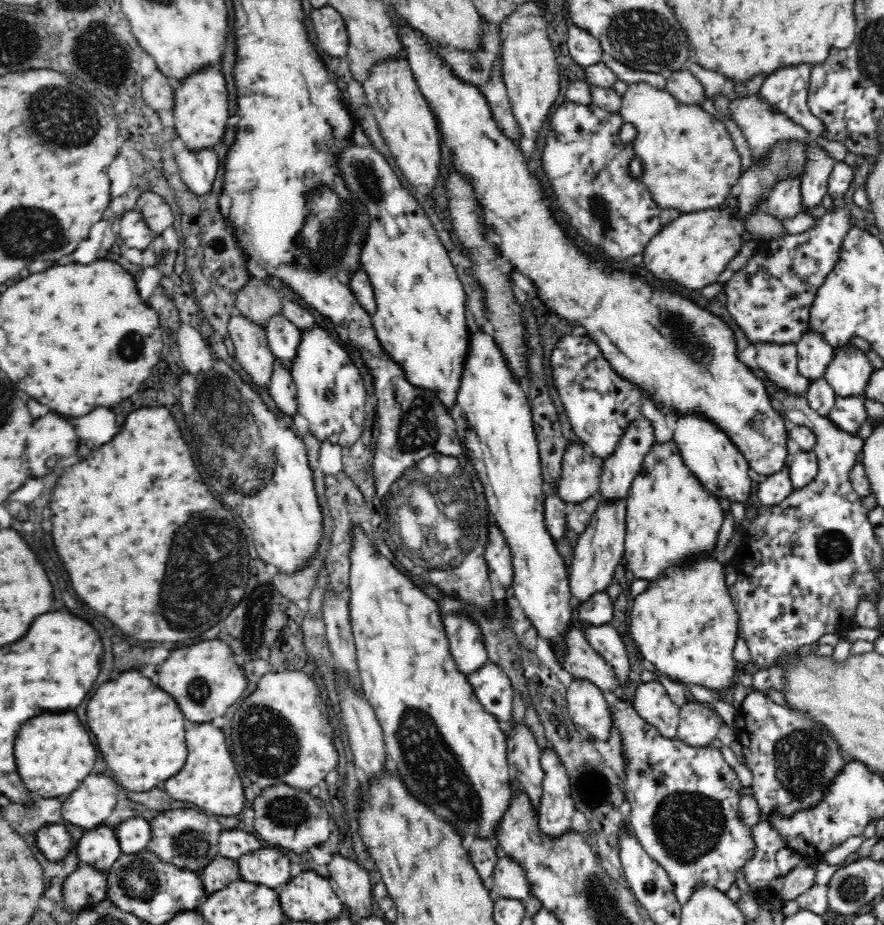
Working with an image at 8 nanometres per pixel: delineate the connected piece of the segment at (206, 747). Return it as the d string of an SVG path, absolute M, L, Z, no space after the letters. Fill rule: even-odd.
M194 724L186 726L186 744L188 744L188 760L184 768L166 782L166 792L174 800L192 802L204 812L216 816L236 816L244 808L244 788L240 776L234 770L232 754L226 746L226 735L220 728L212 724Z

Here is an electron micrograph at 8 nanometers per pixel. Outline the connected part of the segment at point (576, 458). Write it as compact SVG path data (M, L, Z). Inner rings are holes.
M570 444L564 451L557 495L566 503L580 503L598 496L601 467L592 461L583 445Z

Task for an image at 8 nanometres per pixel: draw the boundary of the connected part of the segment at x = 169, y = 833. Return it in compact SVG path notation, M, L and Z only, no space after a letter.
M172 809L160 812L150 822L152 836L145 850L154 853L160 860L172 863L176 868L199 872L219 856L218 834L220 824L216 818L196 810Z

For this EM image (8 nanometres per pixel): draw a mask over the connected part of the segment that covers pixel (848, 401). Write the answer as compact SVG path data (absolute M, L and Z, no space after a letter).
M837 396L827 417L836 428L856 436L857 429L868 420L865 399L864 396Z

